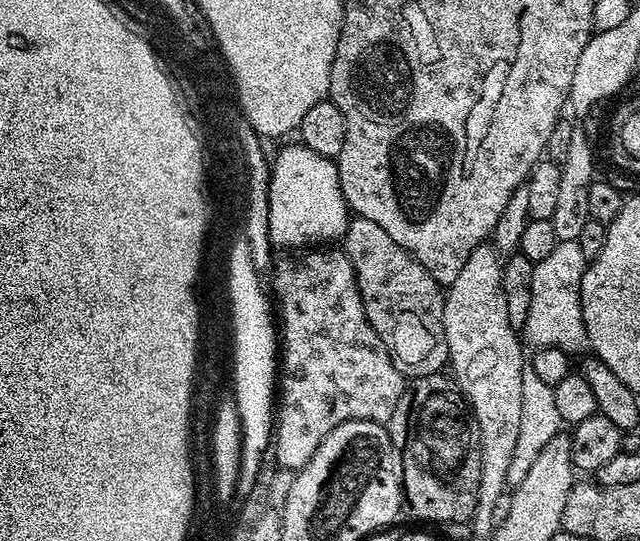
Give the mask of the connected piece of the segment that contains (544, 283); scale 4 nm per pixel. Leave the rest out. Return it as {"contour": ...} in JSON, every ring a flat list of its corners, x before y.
{"contour":[[563,238,552,248,552,252,545,258,534,263,532,268,532,290,531,304,528,307,527,322,524,327,524,334,534,341,535,347,551,346,560,348,567,352,574,350,586,350,586,329,584,328,584,312,580,308,580,284,586,271,588,259,584,252,580,252,580,244,572,238]]}

